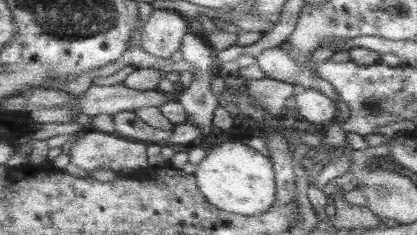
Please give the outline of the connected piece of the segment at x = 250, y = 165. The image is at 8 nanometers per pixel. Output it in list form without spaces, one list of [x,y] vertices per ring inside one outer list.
[[[220,142],[208,152],[195,173],[200,188],[217,208],[242,216],[265,215],[278,202],[276,166],[270,157],[243,142]]]

